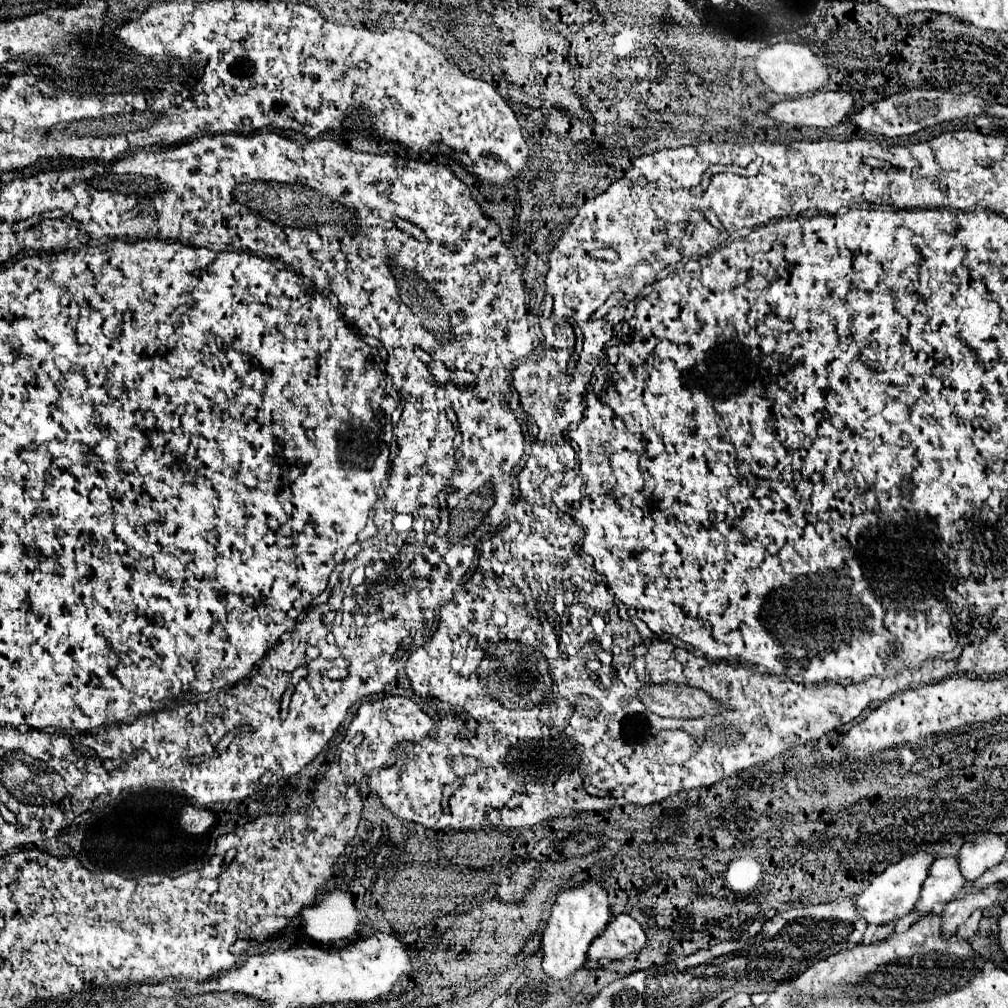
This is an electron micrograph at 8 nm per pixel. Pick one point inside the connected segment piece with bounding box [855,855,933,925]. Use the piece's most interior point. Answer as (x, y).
(891, 895)

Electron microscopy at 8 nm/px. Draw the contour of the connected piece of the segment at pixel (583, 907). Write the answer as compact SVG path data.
M585 883L577 889L561 893L553 905L549 925L543 933L543 971L551 979L567 979L575 975L587 961L587 949L609 925L609 901L607 891L597 883Z

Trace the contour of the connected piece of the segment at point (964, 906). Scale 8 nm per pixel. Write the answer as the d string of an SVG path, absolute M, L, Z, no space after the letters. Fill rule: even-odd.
M995 885L991 889L983 889L983 891L973 891L969 895L963 895L951 903L945 905L945 909L941 911L941 919L943 919L943 927L941 927L941 937L943 939L949 939L957 933L959 925L963 925L969 915L975 911L975 909L985 909L987 905L993 903L995 895L1003 889L1003 885Z

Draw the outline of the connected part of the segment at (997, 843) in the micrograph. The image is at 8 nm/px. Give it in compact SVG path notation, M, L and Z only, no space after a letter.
M981 835L975 841L969 841L959 851L959 869L967 883L973 883L989 867L999 863L1007 849L1007 839L999 835Z

